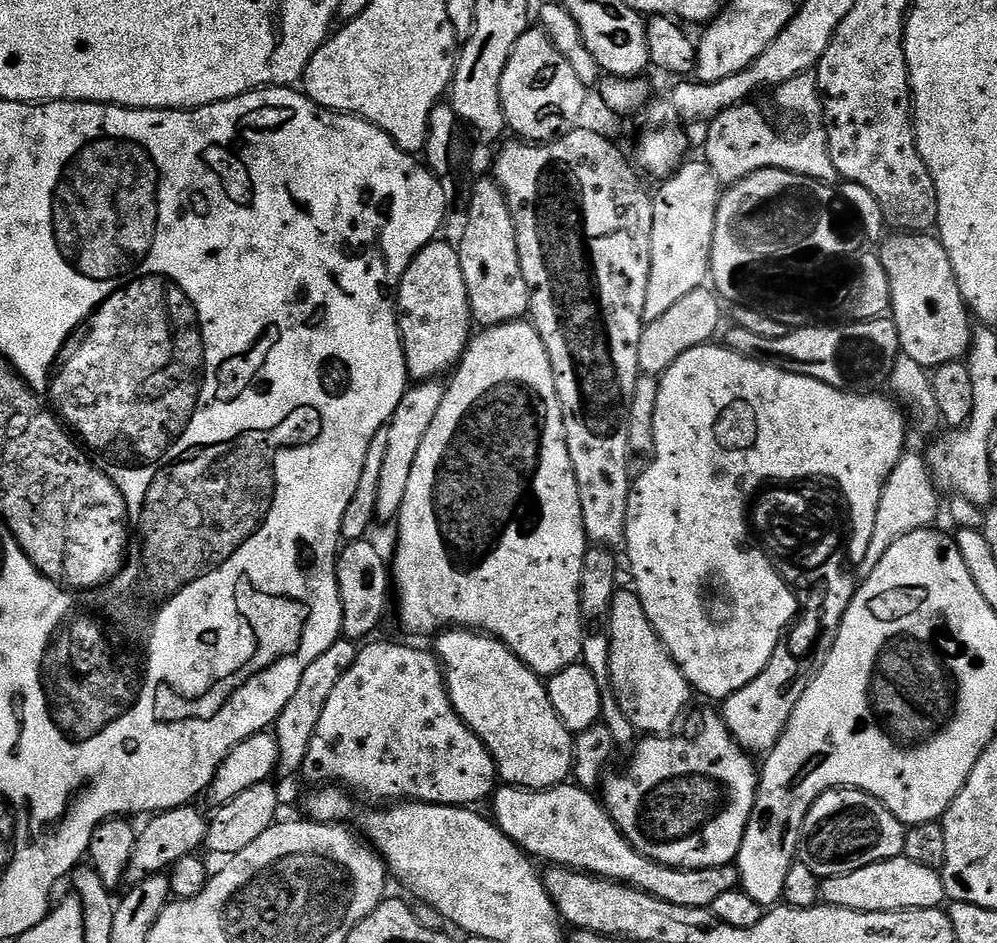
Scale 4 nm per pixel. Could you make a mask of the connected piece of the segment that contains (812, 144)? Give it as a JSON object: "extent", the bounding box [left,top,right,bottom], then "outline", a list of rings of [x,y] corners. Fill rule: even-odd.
{"extent":[702,69,839,186],"outline":[[[815,69],[795,75],[776,89],[778,106],[786,114],[792,114],[797,124],[792,130],[780,132],[754,106],[755,103],[736,104],[722,111],[709,121],[710,133],[702,145],[705,163],[711,166],[721,185],[731,186],[744,177],[762,169],[782,169],[808,177],[824,186],[839,181],[837,167],[830,156],[828,129],[824,124],[824,104],[821,102]]]}

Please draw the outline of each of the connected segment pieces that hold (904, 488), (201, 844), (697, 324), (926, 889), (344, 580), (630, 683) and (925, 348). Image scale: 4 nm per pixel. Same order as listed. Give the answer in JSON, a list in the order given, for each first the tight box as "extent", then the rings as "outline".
[{"extent":[859,454,942,577],"outline":[[[906,454],[894,466],[886,486],[882,490],[882,498],[878,502],[878,519],[874,525],[874,538],[870,538],[870,547],[867,548],[866,554],[859,557],[861,577],[874,574],[874,566],[882,562],[882,554],[898,542],[898,538],[906,538],[906,534],[914,534],[923,528],[931,528],[937,522],[936,515],[942,512],[941,493],[932,480],[931,474],[928,473],[928,462],[923,455],[912,456]]]},{"extent":[126,806,208,885],"outline":[[[185,806],[183,808],[171,808],[168,812],[153,815],[152,820],[143,829],[139,829],[134,850],[130,858],[130,866],[126,877],[129,885],[142,882],[151,876],[167,873],[175,868],[176,863],[187,856],[195,856],[205,847],[208,839],[207,815],[196,809],[196,806]]]},{"extent":[638,287,721,378],"outline":[[[711,287],[699,288],[684,295],[675,306],[670,306],[662,318],[654,318],[654,322],[645,324],[642,338],[638,338],[638,366],[641,373],[659,378],[667,368],[674,366],[674,362],[678,362],[678,358],[682,358],[682,354],[686,354],[686,350],[694,350],[715,341],[721,331],[719,299],[721,297]]]},{"extent":[819,855,946,912],"outline":[[[904,855],[895,856],[893,860],[862,866],[862,870],[854,870],[850,874],[829,876],[819,885],[819,895],[823,903],[842,906],[846,910],[867,912],[938,908],[946,900],[943,875],[937,869],[910,862]]]},{"extent":[336,539,390,642],"outline":[[[371,539],[353,540],[341,547],[336,557],[336,577],[338,578],[338,594],[342,602],[342,632],[349,640],[364,642],[368,636],[384,620],[384,611],[388,608],[390,600],[390,564],[374,545]]]},{"extent":[608,591,694,736],"outline":[[[617,591],[615,598],[612,599],[608,615],[608,637],[610,638],[610,678],[622,714],[626,714],[628,721],[636,727],[637,733],[650,736],[671,733],[675,729],[672,727],[679,722],[688,699],[694,696],[694,689],[682,674],[680,667],[672,661],[671,654],[664,649],[664,644],[654,630],[650,618],[646,618],[646,610],[642,610],[642,602],[635,591]]]},{"extent":[878,234,974,370],"outline":[[[892,234],[892,237],[890,236],[883,241],[885,244],[878,248],[878,255],[886,270],[886,278],[890,278],[892,295],[890,319],[896,323],[901,353],[914,358],[914,362],[929,370],[951,360],[964,360],[968,354],[968,345],[972,342],[974,324],[970,319],[968,305],[965,304],[958,290],[958,282],[954,278],[954,270],[950,266],[950,258],[943,244],[932,234]]]}]

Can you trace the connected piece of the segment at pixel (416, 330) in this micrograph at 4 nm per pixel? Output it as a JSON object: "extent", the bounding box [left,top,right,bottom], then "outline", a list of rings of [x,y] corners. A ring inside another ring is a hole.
{"extent":[396,238,474,382],"outline":[[[437,238],[412,259],[400,283],[400,290],[396,293],[396,307],[409,377],[413,381],[423,382],[443,377],[443,372],[451,373],[464,357],[474,332],[472,307],[466,294],[466,278],[462,278],[462,262],[455,243],[447,244],[443,238]]]}

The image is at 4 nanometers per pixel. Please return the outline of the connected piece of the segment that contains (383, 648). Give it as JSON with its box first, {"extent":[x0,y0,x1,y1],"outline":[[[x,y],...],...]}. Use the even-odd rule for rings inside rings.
{"extent":[302,642,498,808],"outline":[[[368,642],[357,651],[354,666],[342,674],[338,686],[330,693],[330,699],[322,709],[322,718],[318,718],[318,727],[314,730],[314,738],[310,738],[310,750],[306,754],[306,762],[302,769],[305,776],[314,786],[339,786],[351,790],[357,797],[365,796],[368,800],[377,800],[377,805],[384,806],[389,802],[415,802],[418,804],[451,804],[453,808],[476,806],[479,800],[487,801],[498,787],[496,759],[486,750],[483,742],[464,725],[464,720],[454,710],[448,697],[448,689],[444,683],[444,670],[439,659],[431,651],[423,652],[420,648],[407,648],[404,644],[372,644]]]}

